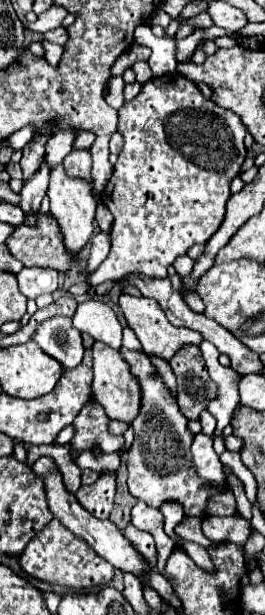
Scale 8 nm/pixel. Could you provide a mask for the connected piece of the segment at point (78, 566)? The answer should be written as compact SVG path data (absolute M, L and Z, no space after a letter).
M53 519L45 529L41 529L25 547L21 553L21 567L29 575L49 581L49 583L59 583L63 587L73 587L73 589L83 589L91 585L103 585L111 581L113 577L113 565L99 557L85 541L75 537L69 529L65 529L57 519Z

